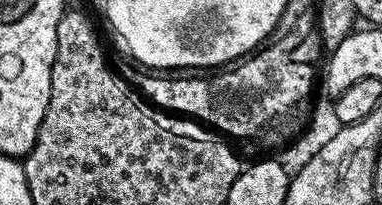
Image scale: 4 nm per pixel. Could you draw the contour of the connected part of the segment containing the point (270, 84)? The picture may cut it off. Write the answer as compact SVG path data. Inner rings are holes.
M295 20L293 31L280 35L258 47L255 53L246 55L244 59L232 64L228 69L225 67L154 69L143 65L133 55L121 53L117 63L115 59L115 70L122 79L126 79L134 89L160 110L176 113L181 117L192 117L225 137L234 135L237 139L250 139L251 142L262 143L265 147L281 147L289 138L293 139L306 126L310 118L311 103L310 101L308 103L308 99L313 91L313 63L304 55L305 38L309 35L309 27L303 20ZM288 91L297 92L290 99L281 99L281 95L287 94Z

